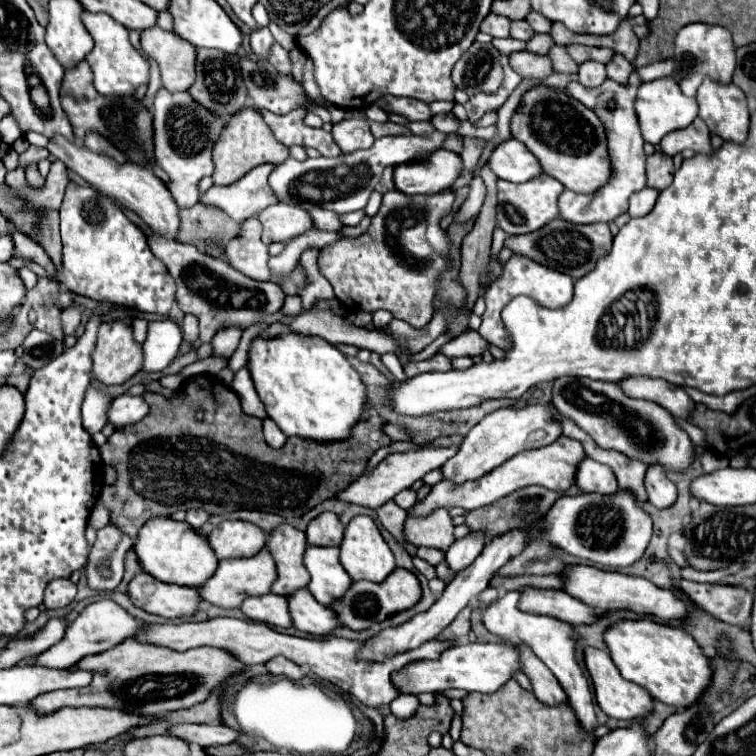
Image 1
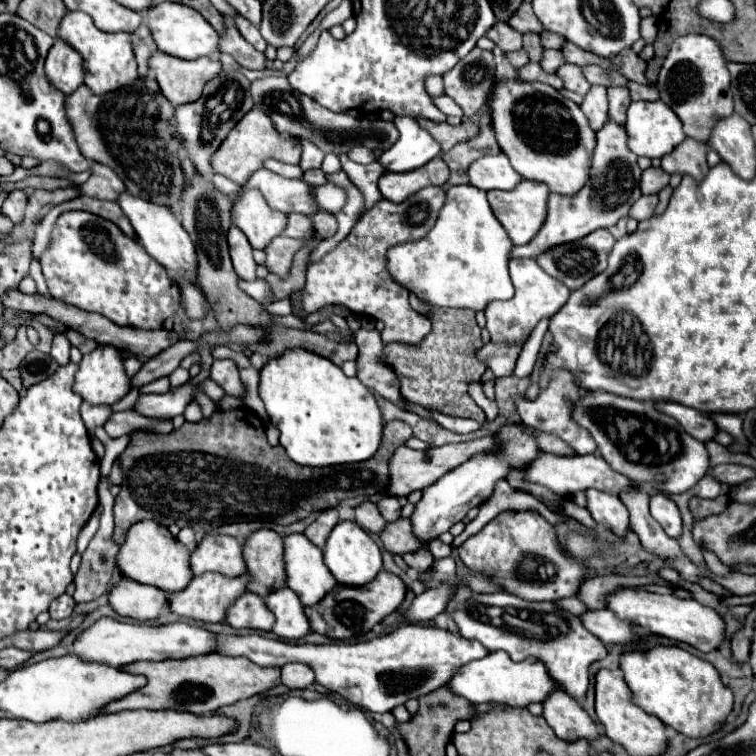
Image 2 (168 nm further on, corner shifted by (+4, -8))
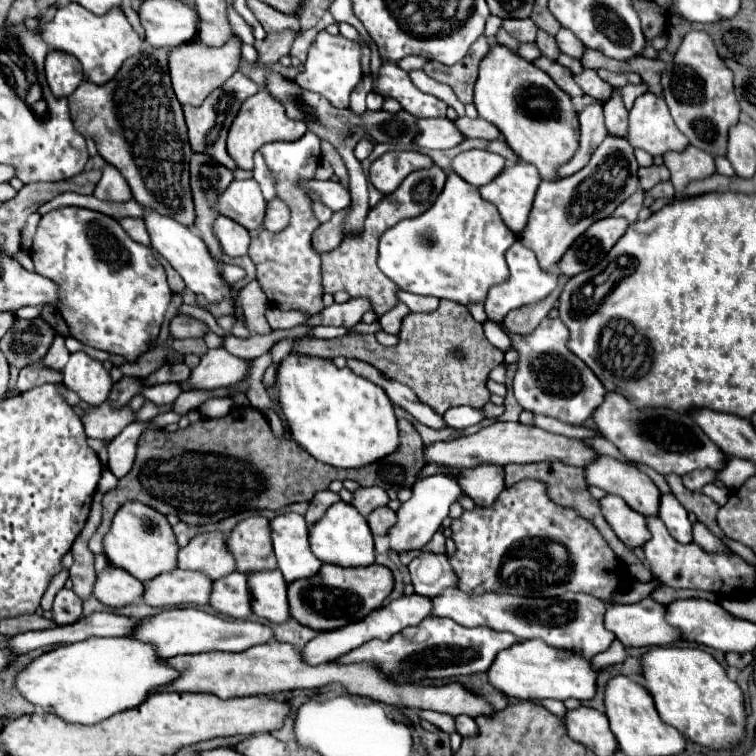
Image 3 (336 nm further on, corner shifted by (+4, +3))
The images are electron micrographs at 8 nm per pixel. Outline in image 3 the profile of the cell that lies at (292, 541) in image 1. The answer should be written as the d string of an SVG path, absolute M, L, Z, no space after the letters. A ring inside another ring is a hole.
M251 516L241 520L229 534L227 546L235 556L237 570L243 574L277 568L271 528L265 516Z

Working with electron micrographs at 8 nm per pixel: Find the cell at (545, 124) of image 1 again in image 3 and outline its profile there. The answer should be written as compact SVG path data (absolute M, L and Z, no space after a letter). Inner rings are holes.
M493 46L481 60L475 84L475 106L479 116L499 128L511 150L527 164L537 166L543 180L559 180L559 168L579 148L579 120L571 96L563 92L543 70L505 46Z

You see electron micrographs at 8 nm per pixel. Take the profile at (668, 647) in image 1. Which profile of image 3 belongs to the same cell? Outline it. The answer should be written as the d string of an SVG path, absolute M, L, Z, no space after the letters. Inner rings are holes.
M655 646L647 654L641 656L641 670L643 670L641 672L643 684L649 690L649 694L653 696L653 702L655 702L655 708L657 708L661 720L671 724L673 728L677 728L685 738L689 738L701 746L709 746L709 748L729 748L743 738L743 734L745 734L743 692L733 680L727 678L725 668L709 652L705 652L701 648L689 648L689 646L685 646L685 648Z

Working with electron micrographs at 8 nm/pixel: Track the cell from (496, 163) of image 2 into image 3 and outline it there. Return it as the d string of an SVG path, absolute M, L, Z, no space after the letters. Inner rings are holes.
M467 150L453 158L453 172L473 186L489 184L505 170L507 160L489 150Z

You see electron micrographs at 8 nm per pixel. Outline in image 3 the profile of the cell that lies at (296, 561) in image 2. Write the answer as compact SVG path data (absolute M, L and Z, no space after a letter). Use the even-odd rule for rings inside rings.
M279 514L271 520L273 550L277 556L277 566L291 584L301 578L311 578L319 572L323 562L313 556L309 546L309 526L301 514Z

